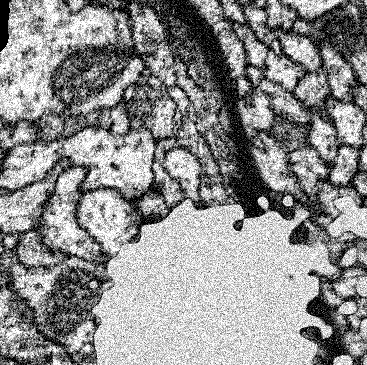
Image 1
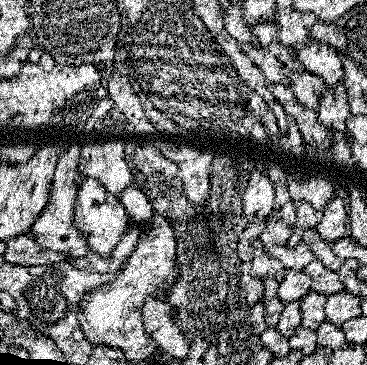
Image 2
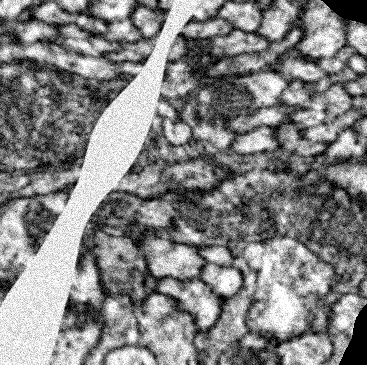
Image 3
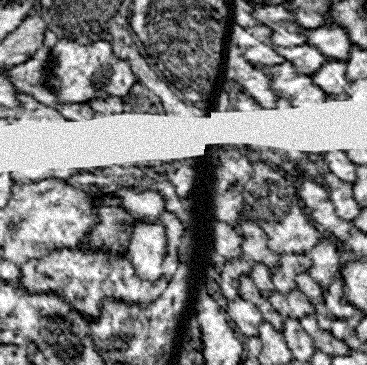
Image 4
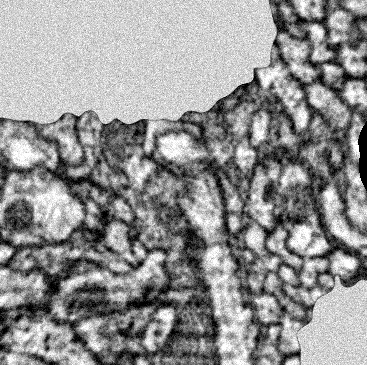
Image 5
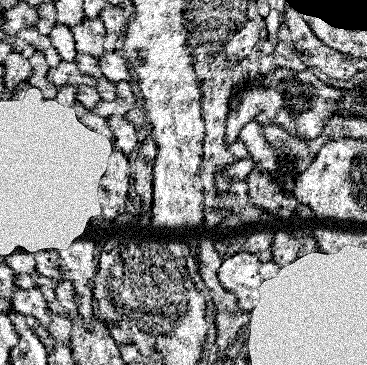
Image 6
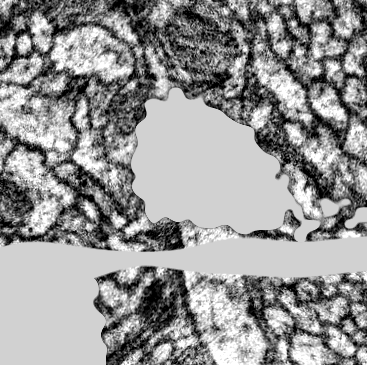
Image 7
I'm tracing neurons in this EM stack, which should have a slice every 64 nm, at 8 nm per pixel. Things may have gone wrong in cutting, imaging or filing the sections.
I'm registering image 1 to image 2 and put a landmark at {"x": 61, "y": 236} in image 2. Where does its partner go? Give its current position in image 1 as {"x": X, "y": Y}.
{"x": 73, "y": 232}

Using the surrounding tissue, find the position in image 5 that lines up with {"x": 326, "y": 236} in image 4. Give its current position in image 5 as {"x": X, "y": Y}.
{"x": 334, "y": 242}

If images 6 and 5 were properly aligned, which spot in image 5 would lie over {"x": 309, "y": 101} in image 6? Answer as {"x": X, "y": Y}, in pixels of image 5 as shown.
{"x": 68, "y": 292}

